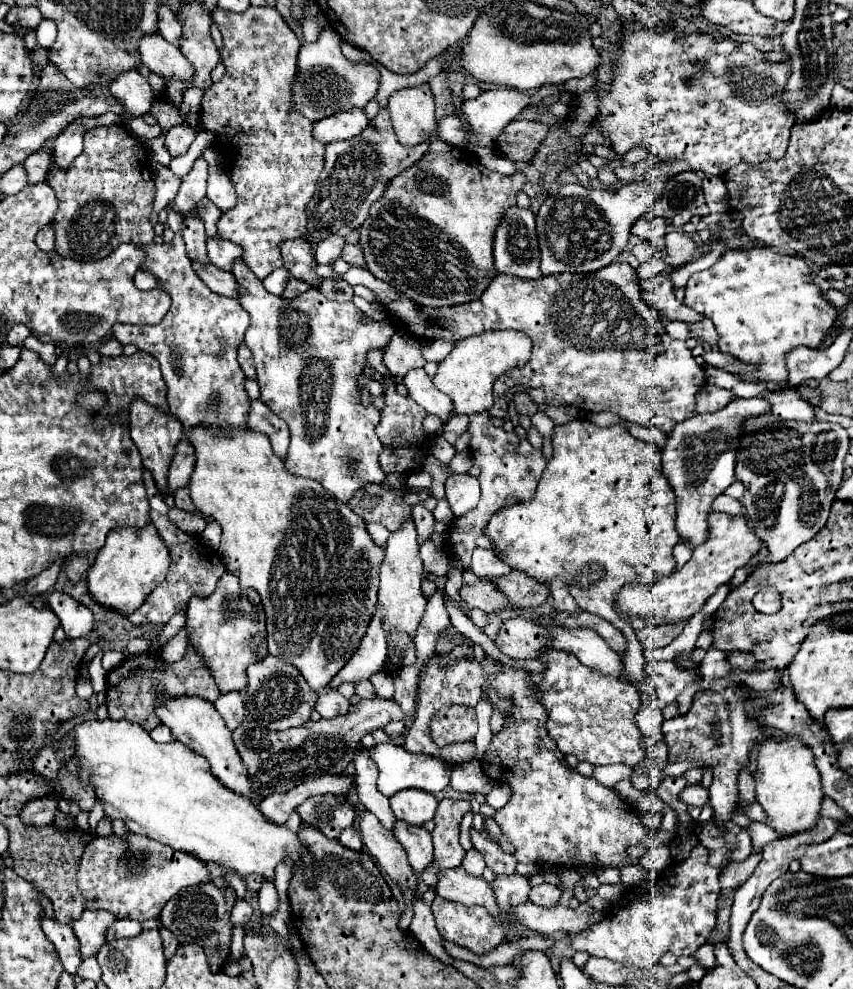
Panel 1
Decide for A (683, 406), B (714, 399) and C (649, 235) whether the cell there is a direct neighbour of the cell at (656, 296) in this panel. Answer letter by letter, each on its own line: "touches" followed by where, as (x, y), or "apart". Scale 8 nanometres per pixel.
A: touches (649, 304)
B: apart
C: apart

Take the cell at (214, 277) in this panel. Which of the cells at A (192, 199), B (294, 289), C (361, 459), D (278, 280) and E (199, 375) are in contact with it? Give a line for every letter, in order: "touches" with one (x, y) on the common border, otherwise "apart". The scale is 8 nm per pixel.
A: apart
B: apart
C: touches (235, 284)
D: apart
E: touches (207, 286)

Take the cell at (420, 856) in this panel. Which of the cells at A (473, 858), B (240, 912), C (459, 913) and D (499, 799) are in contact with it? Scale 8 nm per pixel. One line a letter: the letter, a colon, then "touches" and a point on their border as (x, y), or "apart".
A: apart
B: apart
C: apart
D: apart

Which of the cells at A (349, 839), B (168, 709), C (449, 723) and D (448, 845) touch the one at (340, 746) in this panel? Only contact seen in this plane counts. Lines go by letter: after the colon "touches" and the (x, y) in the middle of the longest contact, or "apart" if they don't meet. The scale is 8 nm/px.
A: apart
B: touches (243, 767)
C: apart
D: apart

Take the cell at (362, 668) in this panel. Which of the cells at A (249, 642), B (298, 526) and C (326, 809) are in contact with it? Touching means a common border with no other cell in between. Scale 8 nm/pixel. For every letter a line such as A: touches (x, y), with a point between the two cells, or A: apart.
A: apart
B: touches (357, 648)
C: apart

